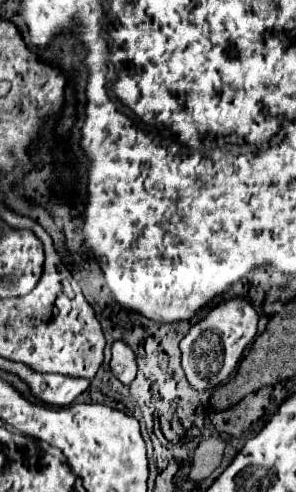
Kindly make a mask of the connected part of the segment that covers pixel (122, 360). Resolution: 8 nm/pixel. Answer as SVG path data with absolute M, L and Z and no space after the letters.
M123 340L113 342L111 372L125 386L129 386L133 382L135 374L137 374L137 356L135 356L135 352Z

